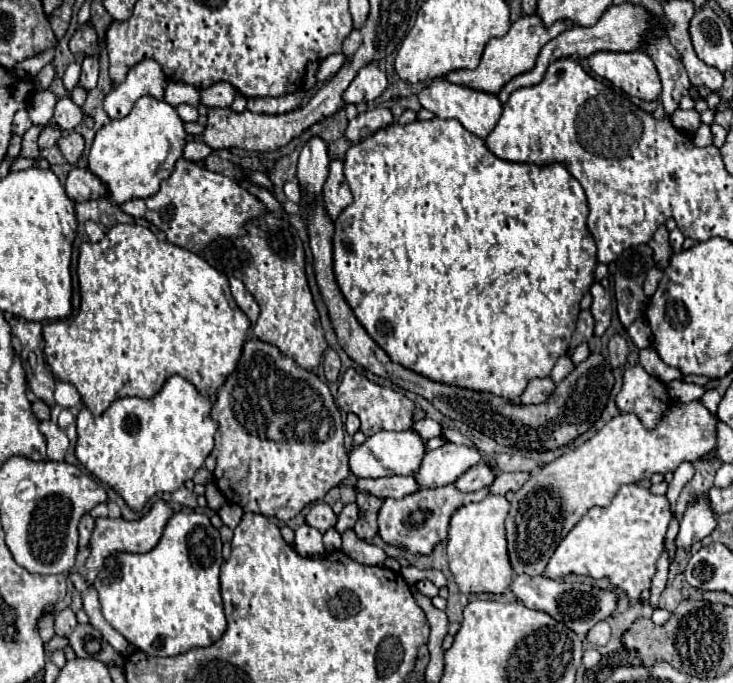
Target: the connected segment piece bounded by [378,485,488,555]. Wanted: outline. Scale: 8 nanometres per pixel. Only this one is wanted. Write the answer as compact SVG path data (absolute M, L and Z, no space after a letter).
M454 485L438 487L438 489L420 489L402 499L386 499L378 511L378 535L384 543L402 547L414 555L430 555L432 549L446 539L450 517L456 509L466 505L468 501L482 501L488 495L488 489L480 489L474 493L462 493L454 489Z

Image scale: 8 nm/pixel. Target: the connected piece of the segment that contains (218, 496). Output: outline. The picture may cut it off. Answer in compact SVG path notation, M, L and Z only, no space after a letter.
M209 482L206 484L205 497L208 501L208 506L213 510L218 512L220 508L227 502L224 495L214 482Z

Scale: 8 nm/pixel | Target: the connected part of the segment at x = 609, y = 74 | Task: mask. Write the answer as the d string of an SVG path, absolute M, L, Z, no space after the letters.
M596 51L588 57L588 63L596 75L608 79L632 97L640 97L644 101L656 101L660 97L662 85L658 71L654 61L642 51Z

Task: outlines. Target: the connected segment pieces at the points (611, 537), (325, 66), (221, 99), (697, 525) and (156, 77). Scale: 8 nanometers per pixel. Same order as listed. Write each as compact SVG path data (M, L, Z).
M624 485L608 507L592 507L576 523L556 547L544 575L550 579L560 579L570 573L590 575L592 579L606 577L610 585L622 589L630 597L632 605L640 605L642 591L650 589L670 517L672 513L666 497L656 497L638 485Z
M334 53L334 55L326 57L326 59L320 63L318 81L320 81L320 83L328 81L328 77L332 77L332 75L342 67L342 61L344 61L344 55L342 55L342 53Z
M220 81L212 87L212 107L230 107L234 97L236 89L226 81Z
M696 497L680 521L680 531L674 539L676 549L690 549L692 543L708 537L716 527L716 517L710 509L708 497Z
M146 59L134 65L134 69L128 71L126 81L106 95L104 109L110 119L122 119L130 113L132 105L144 95L164 99L166 83L168 79L164 77L162 67L154 59Z

